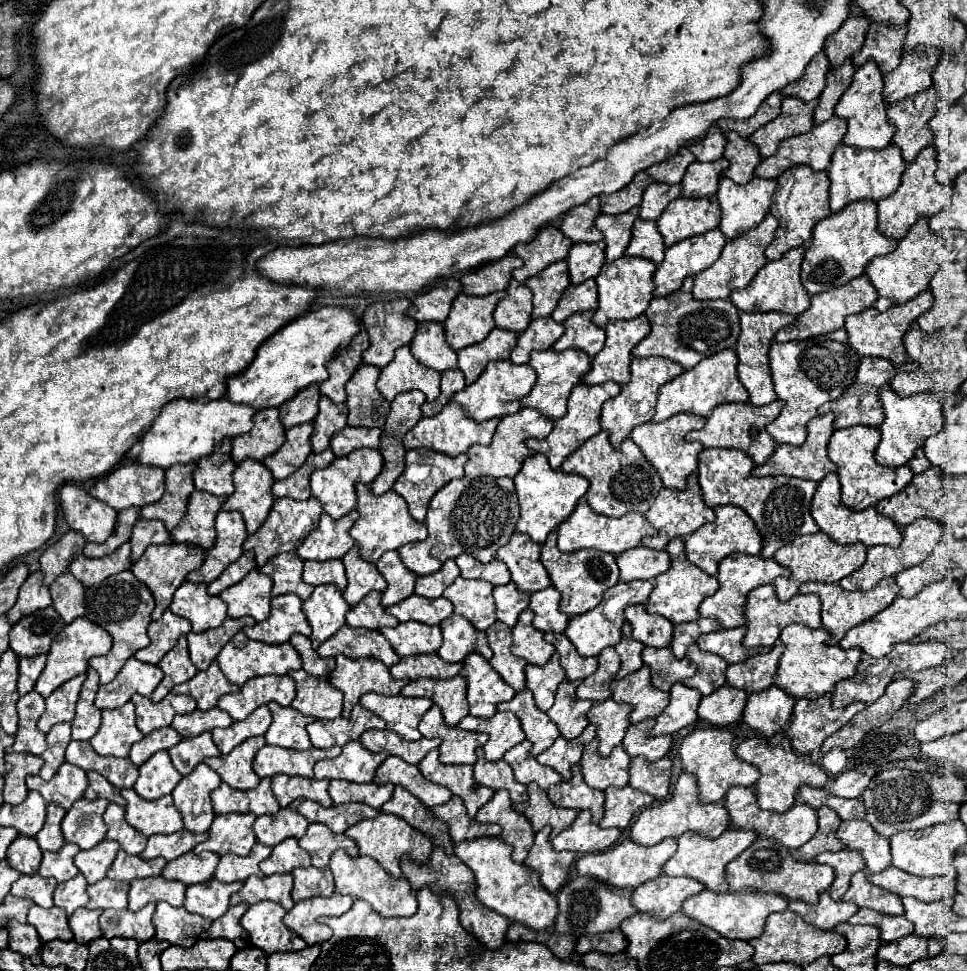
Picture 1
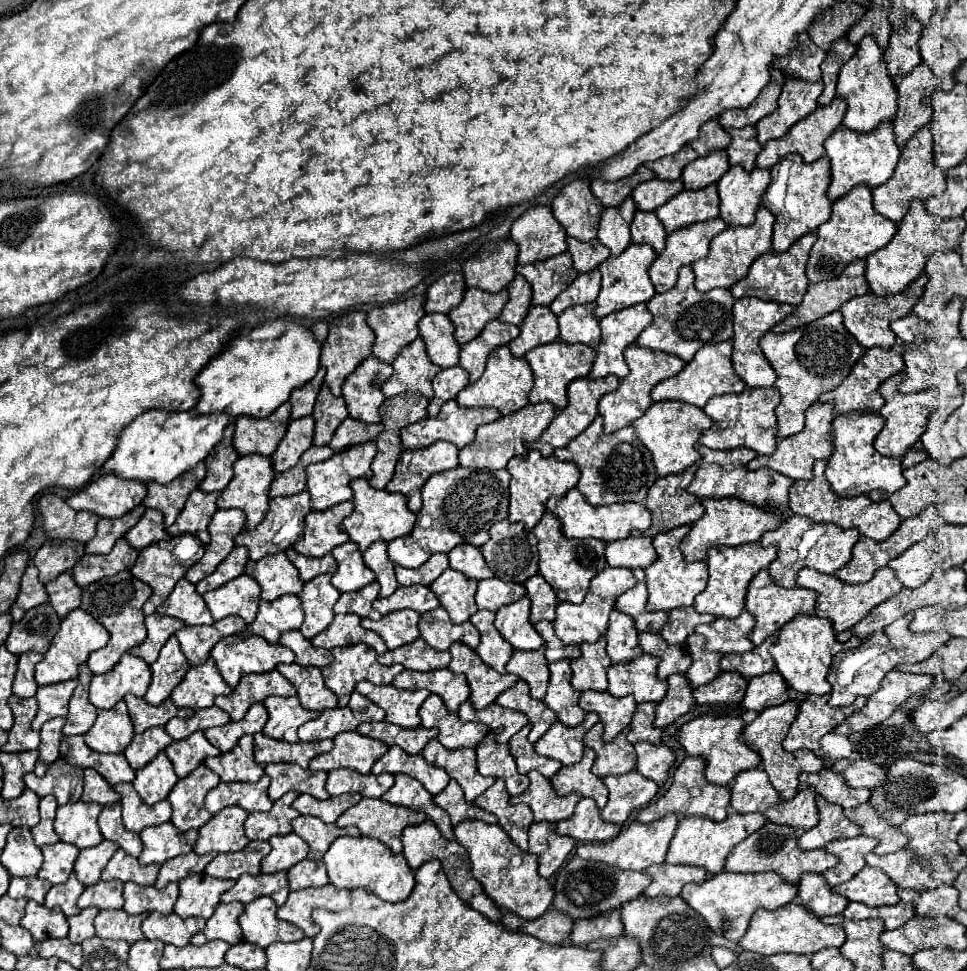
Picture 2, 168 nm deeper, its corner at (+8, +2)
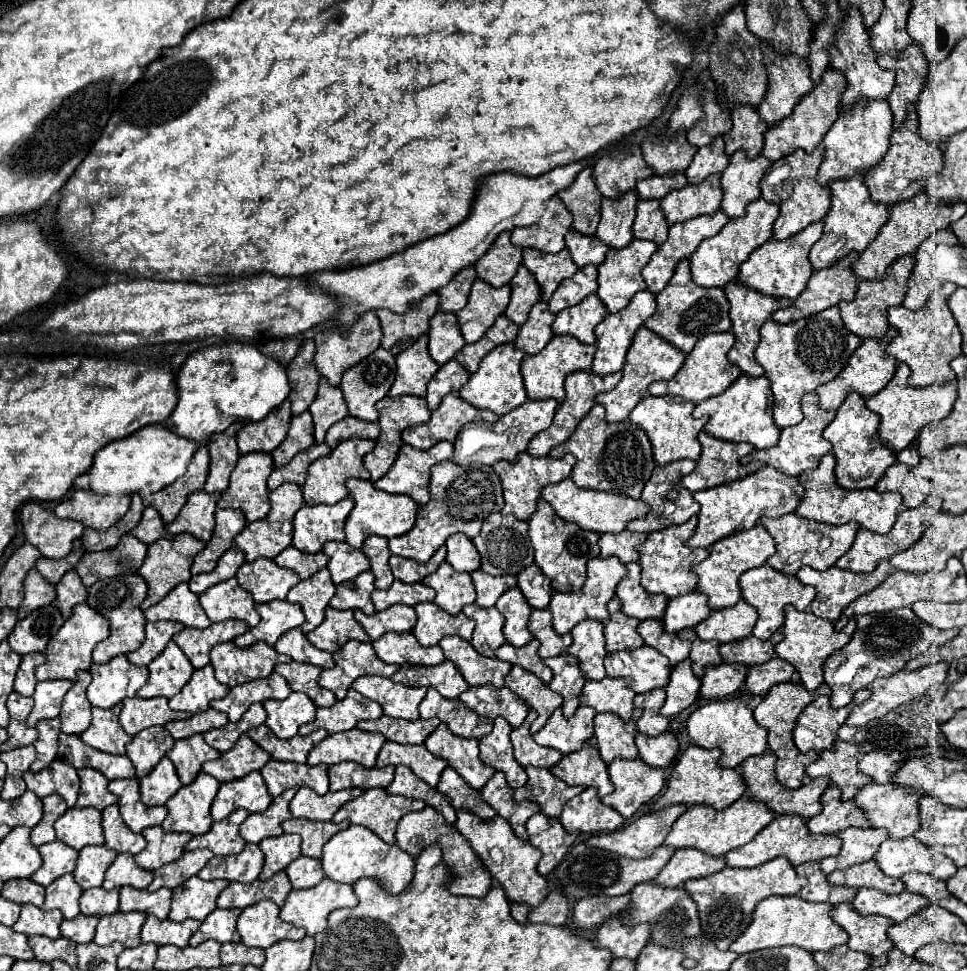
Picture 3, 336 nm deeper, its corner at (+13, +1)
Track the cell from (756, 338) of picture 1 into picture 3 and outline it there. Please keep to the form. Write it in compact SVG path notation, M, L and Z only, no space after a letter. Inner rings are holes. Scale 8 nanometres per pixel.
M729 282L725 286L725 294L727 294L727 300L731 304L731 310L729 310L729 316L731 316L731 332L735 334L735 346L729 350L729 362L739 366L743 374L747 376L763 376L765 370L761 364L757 364L753 352L759 344L759 330L761 326L767 322L767 318L771 318L773 312L781 310L781 308L787 308L791 304L791 300L775 300L771 296L763 296L759 292L751 292L751 288L743 288L741 284L737 282Z

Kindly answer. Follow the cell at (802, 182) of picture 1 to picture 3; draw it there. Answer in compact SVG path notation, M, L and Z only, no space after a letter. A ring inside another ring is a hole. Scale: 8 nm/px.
M817 146L811 154L803 150L795 150L783 160L771 164L767 176L761 180L761 198L777 204L781 210L773 226L775 240L787 240L797 232L801 232L805 226L825 218L829 210L829 190L817 182L817 172L823 162L823 156L825 156L825 150L821 146Z

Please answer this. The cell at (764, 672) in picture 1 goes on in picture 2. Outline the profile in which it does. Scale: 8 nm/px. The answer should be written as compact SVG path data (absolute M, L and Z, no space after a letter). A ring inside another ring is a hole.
M776 635L768 637L760 647L754 647L748 653L730 653L724 655L720 661L720 669L722 671L738 671L740 675L744 675L746 679L754 677L754 675L764 675L774 671L774 659L768 651L768 647L776 641Z

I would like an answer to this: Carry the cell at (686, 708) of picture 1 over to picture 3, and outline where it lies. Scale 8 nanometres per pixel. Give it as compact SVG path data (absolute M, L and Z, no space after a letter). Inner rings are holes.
M683 660L671 670L671 678L665 688L667 700L659 712L667 718L683 712L687 706L695 702L699 686L701 686L701 680L691 672L691 660Z

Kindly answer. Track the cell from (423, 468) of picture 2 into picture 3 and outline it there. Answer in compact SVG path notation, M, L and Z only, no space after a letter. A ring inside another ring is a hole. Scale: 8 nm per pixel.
M437 442L429 450L415 450L403 444L395 464L381 480L375 482L375 488L391 494L407 494L419 506L423 506L429 500L427 484L429 484L431 466L443 460L451 460L451 456L453 456L451 442Z

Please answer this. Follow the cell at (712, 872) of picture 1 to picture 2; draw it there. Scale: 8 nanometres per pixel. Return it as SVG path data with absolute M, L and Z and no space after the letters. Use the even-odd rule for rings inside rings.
M730 813L724 821L712 821L704 817L682 817L676 833L670 841L670 849L666 853L666 863L676 863L676 865L700 865L708 873L720 873L724 869L726 857L732 851L734 845L744 841L748 835L758 831L766 823L766 817L760 813L750 813L750 815L740 815L740 813Z

